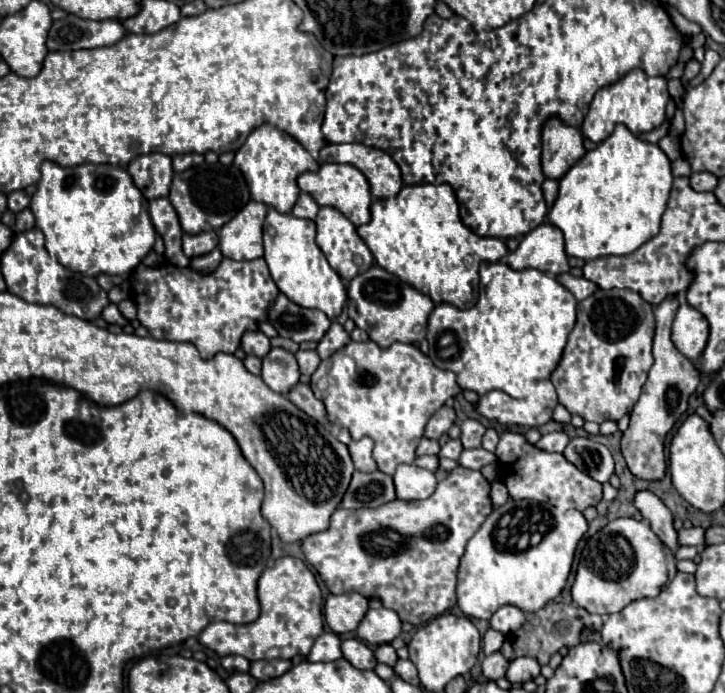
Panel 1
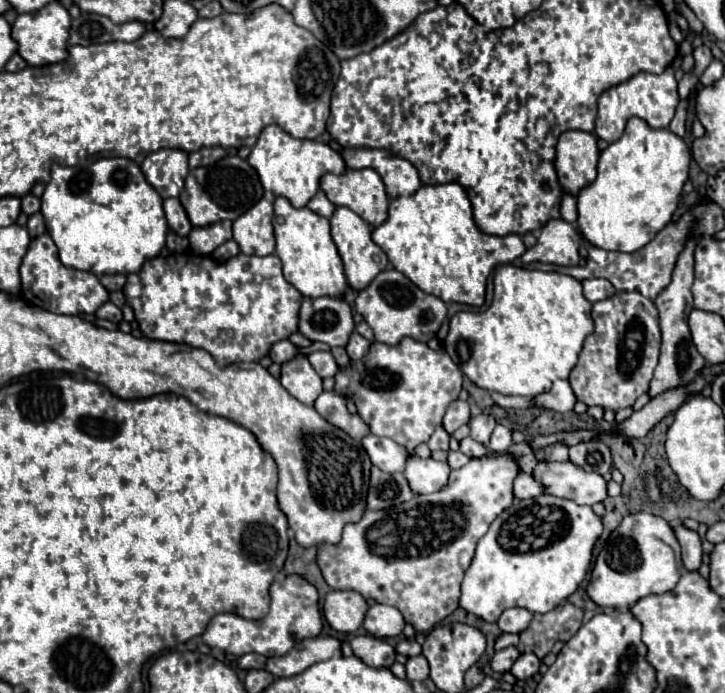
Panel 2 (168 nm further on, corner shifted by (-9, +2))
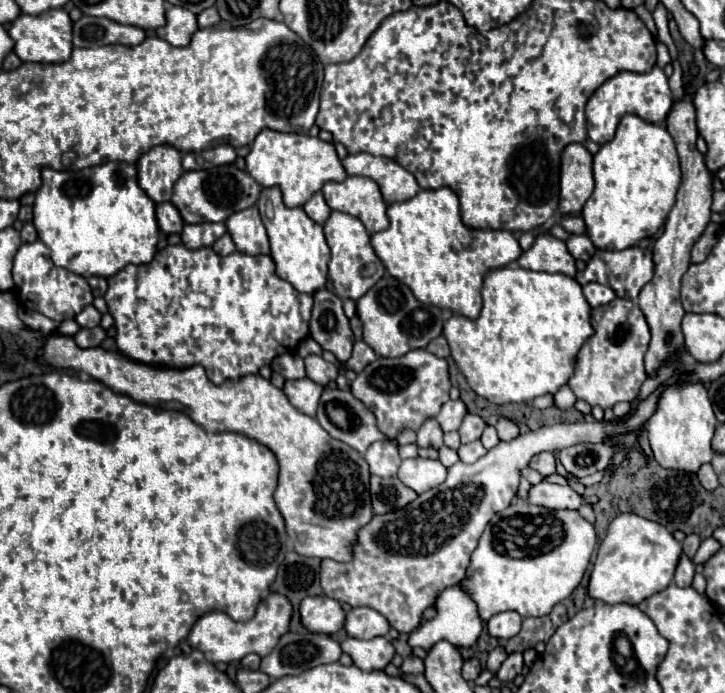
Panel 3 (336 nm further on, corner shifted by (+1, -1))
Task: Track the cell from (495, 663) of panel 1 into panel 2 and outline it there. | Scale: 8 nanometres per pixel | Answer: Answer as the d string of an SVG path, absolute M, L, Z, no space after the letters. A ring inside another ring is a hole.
M506 647L506 649L502 649L502 651L496 651L496 655L492 657L492 669L496 671L496 673L506 673L512 665L514 665L514 661L518 659L518 649L516 647Z

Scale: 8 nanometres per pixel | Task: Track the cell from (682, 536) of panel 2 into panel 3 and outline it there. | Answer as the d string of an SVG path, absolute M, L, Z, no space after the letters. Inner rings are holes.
M682 554L680 562L676 566L676 578L674 578L674 582L678 586L690 586L692 578L694 578L694 564L692 564L692 560L686 554Z

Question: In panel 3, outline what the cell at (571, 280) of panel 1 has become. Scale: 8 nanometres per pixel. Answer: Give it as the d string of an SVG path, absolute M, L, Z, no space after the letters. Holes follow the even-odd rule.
M598 282L586 284L586 286L582 288L582 292L584 292L584 296L586 296L586 300L588 300L588 304L590 304L592 308L604 306L604 304L608 304L610 300L616 298L616 294L614 294L612 288L602 286L602 284L598 284Z

